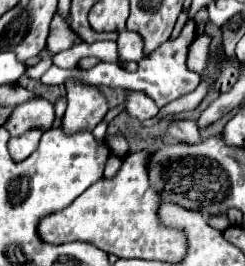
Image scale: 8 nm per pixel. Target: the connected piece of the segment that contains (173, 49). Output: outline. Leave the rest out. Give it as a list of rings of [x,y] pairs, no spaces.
[[[190,19],[190,21],[186,21],[186,25],[182,27],[178,37],[166,39],[152,53],[144,55],[138,61],[138,69],[134,73],[124,71],[124,69],[120,69],[118,65],[112,65],[112,63],[98,63],[90,69],[80,69],[80,67],[60,69],[60,67],[52,65],[42,75],[40,81],[46,83],[46,85],[60,85],[60,83],[66,83],[68,79],[78,79],[78,81],[90,83],[90,85],[110,85],[110,87],[122,87],[122,89],[138,89],[138,91],[144,91],[146,95],[150,95],[156,101],[158,107],[164,107],[166,103],[194,91],[200,83],[200,75],[190,71],[188,65],[186,65],[186,57],[188,57],[188,51],[190,51],[190,45],[194,43],[194,39],[196,39],[196,27],[194,27],[194,21]]]

